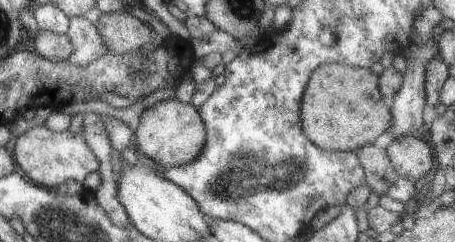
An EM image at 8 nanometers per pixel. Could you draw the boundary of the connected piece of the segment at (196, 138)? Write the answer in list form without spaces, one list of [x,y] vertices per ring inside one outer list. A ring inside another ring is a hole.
[[[174,97],[144,109],[135,133],[136,149],[163,167],[177,167],[192,162],[201,153],[205,140],[199,109]]]

